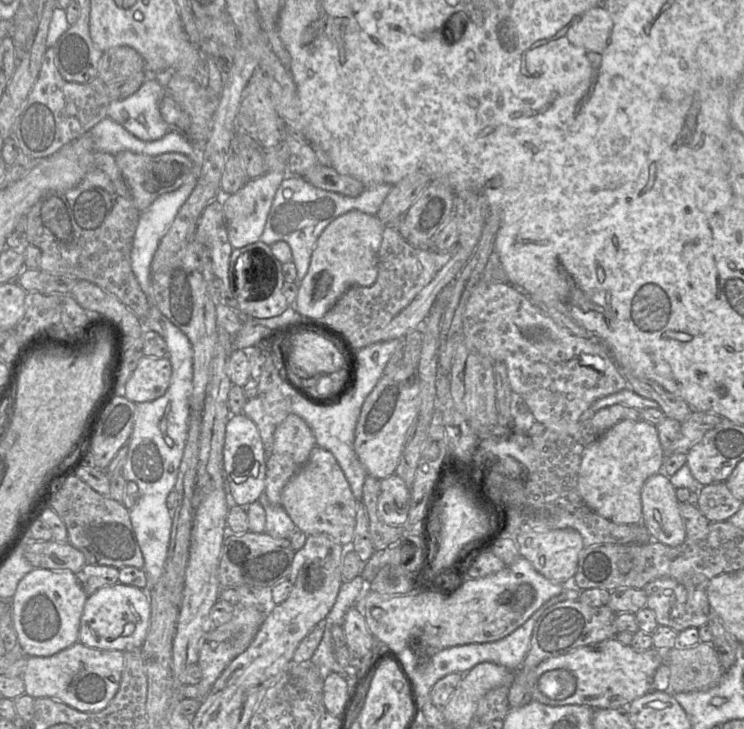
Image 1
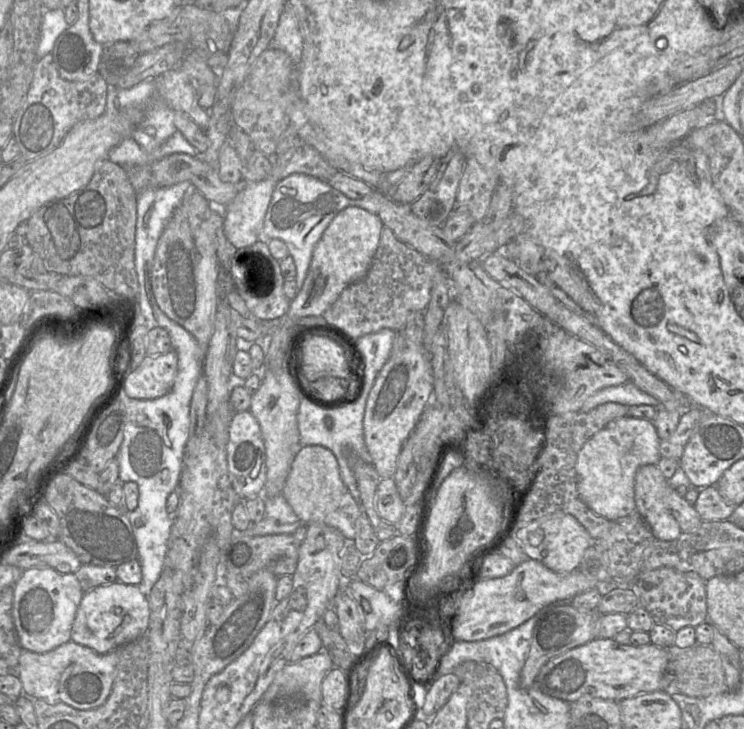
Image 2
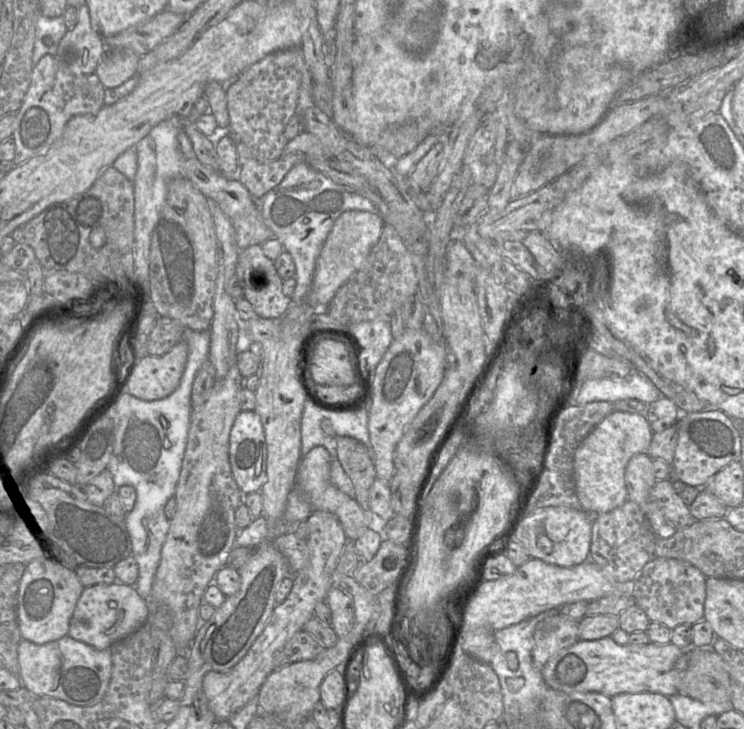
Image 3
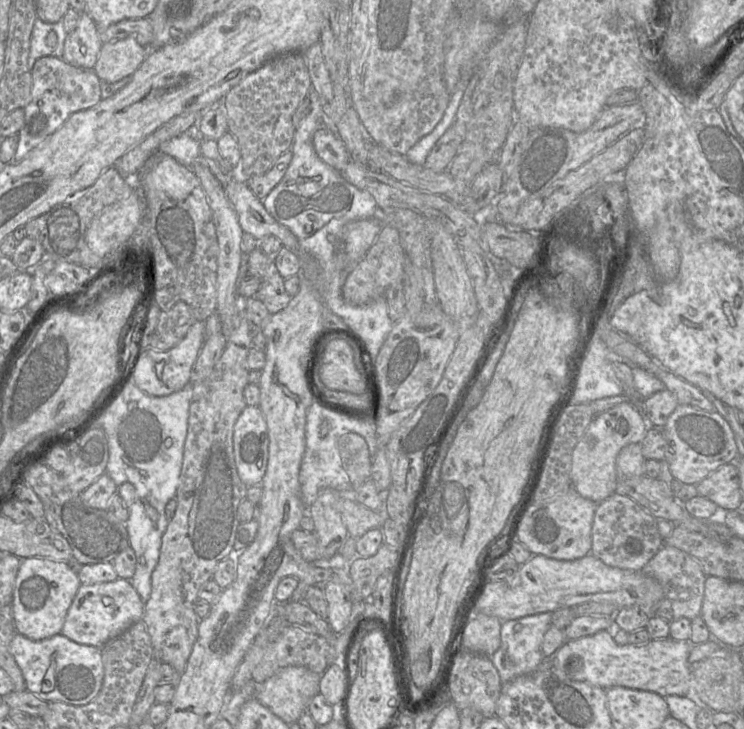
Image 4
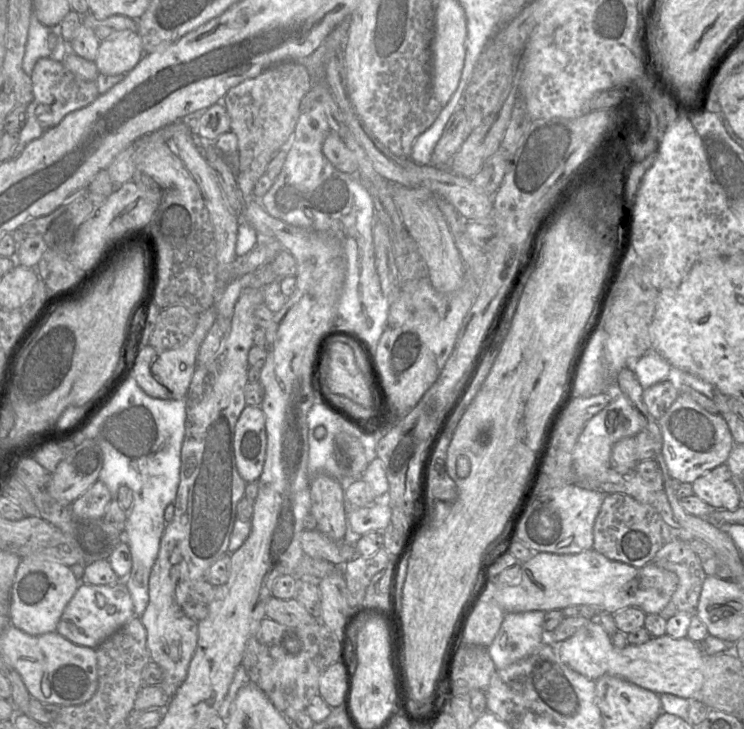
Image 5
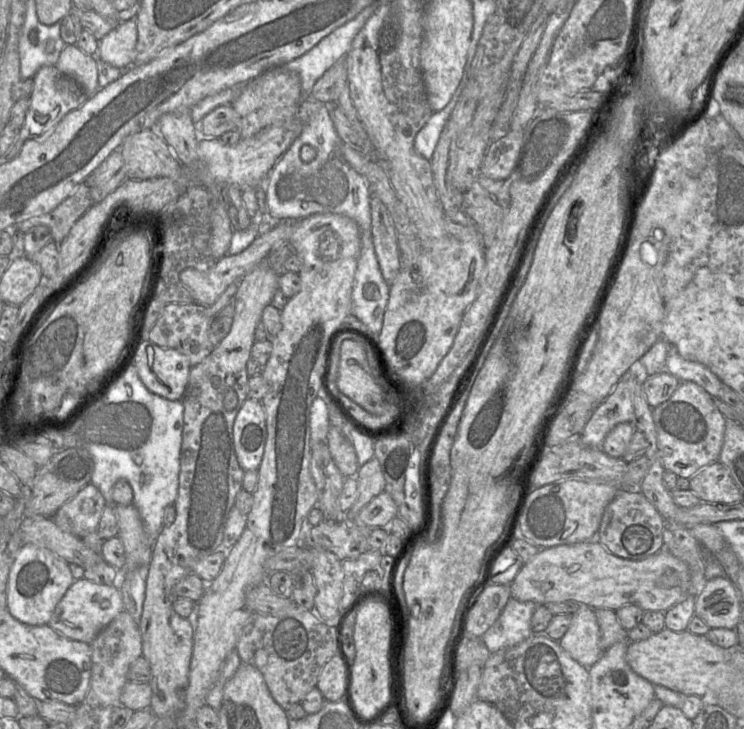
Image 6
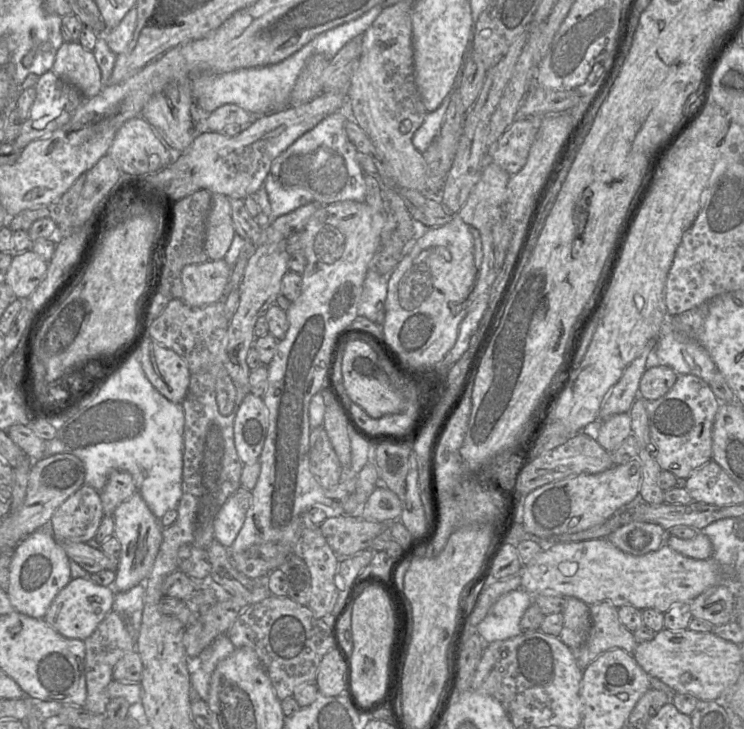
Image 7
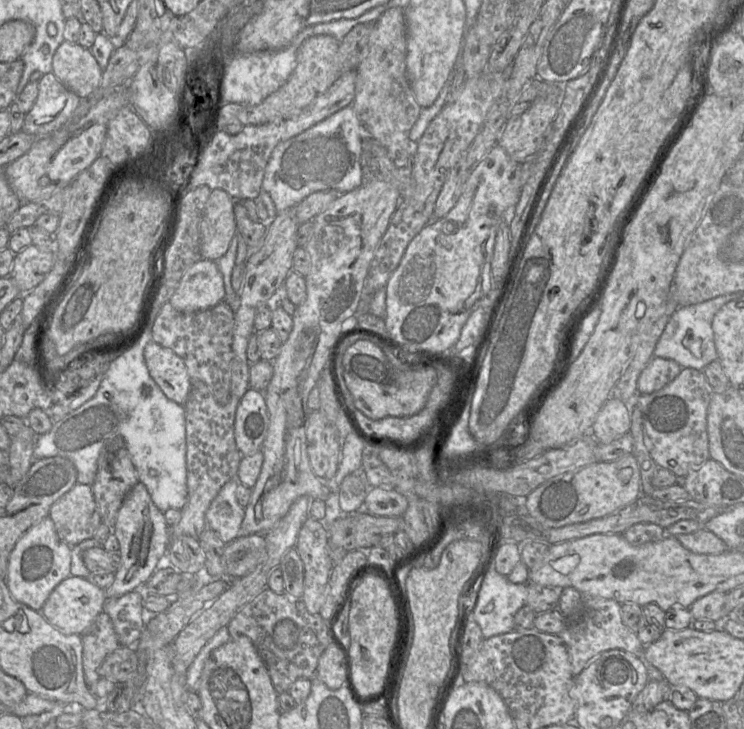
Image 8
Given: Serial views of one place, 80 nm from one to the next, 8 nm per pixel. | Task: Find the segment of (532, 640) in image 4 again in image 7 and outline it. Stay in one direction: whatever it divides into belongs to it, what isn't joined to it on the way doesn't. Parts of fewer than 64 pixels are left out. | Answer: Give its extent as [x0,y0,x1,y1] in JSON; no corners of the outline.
[476,588,533,644]

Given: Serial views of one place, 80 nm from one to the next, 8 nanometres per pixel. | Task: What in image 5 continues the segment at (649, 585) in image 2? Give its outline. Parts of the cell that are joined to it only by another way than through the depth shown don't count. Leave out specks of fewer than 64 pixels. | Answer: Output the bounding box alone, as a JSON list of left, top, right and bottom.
[652,538,707,621]

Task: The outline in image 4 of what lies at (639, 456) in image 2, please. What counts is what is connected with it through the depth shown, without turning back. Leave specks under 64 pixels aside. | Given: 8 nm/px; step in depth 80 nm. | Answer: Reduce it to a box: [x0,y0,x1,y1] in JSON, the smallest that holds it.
[571,402,648,504]

